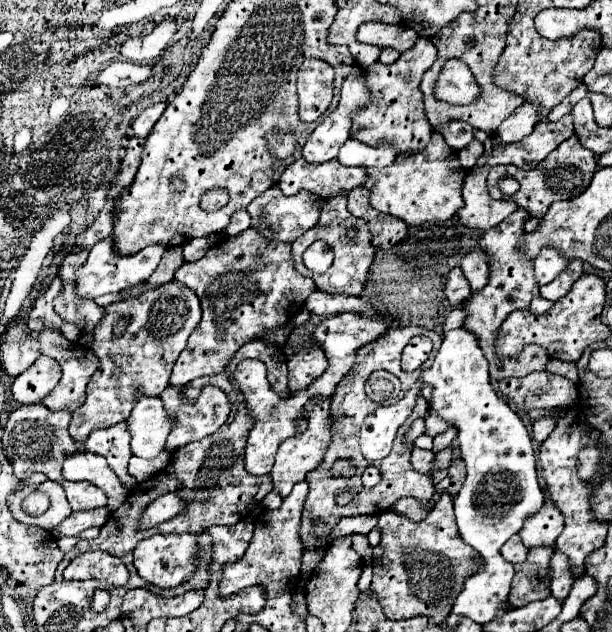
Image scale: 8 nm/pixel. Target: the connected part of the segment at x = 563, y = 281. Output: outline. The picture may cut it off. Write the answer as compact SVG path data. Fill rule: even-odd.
M571 260L569 266L549 284L541 286L541 296L551 300L551 302L557 302L559 298L563 298L569 288L573 286L573 282L583 274L583 262L581 260Z

